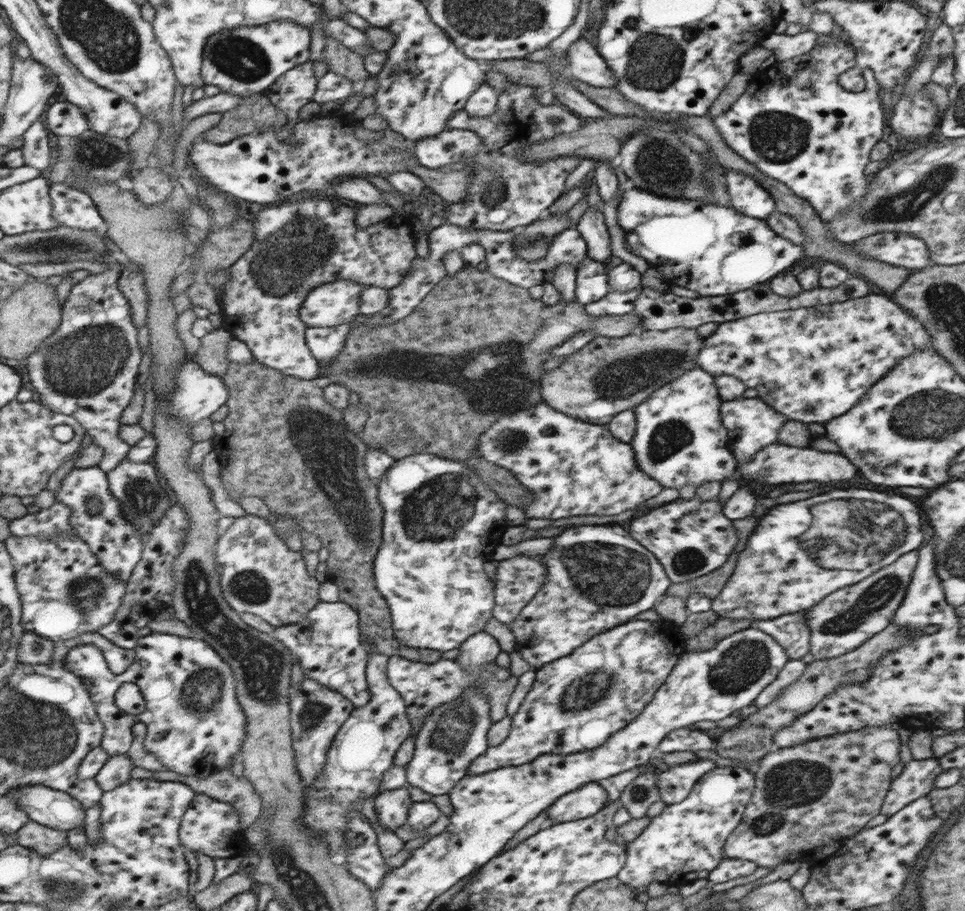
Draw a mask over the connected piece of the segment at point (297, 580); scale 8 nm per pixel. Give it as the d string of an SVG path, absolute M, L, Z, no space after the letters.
M248 514L237 518L235 523L222 533L219 543L219 570L222 573L223 590L228 602L241 614L252 613L264 618L276 628L302 622L308 613L320 605L324 599L321 591L323 584L314 578L308 570L308 562L304 552L292 550L286 542L278 540L280 534L276 532L273 524L264 518Z

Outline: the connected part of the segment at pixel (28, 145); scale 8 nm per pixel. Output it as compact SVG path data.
M37 122L24 137L25 144L22 147L26 164L43 170L45 175L52 166L52 144L48 132L49 128Z

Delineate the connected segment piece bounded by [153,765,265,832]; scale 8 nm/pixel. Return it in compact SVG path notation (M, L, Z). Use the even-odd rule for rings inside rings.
M232 765L225 766L208 777L202 775L188 776L173 770L156 770L153 778L160 781L176 781L188 784L197 793L212 795L221 802L232 802L242 813L242 829L248 829L259 820L261 810L264 810L264 797L256 791L256 785L251 779L236 776Z

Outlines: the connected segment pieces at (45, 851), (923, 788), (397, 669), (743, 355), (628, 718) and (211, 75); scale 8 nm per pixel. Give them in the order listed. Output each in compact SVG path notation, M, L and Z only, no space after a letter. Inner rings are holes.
M30 820L18 832L18 842L20 845L38 850L44 856L50 856L62 850L64 846L68 846L70 840L66 830L52 828L52 826Z
M911 758L904 765L901 774L892 782L887 800L883 804L883 814L891 817L916 799L928 795L935 788L935 779L943 771L938 758Z
M395 654L390 657L387 676L390 678L391 685L395 686L396 690L403 696L407 705L408 718L412 720L414 734L417 735L420 732L420 728L422 728L422 724L432 714L432 710L435 710L440 705L452 702L454 698L459 698L466 688L476 688L480 694L486 696L488 704L492 706L492 722L502 720L507 715L508 702L511 702L512 692L514 692L514 688L519 682L519 677L514 675L510 675L506 680L496 679L496 672L502 668L496 662L489 662L486 668L475 673L463 670L456 660L441 659L436 663L421 664L420 662L401 658Z
M873 291L868 296L850 299L844 302L816 305L812 307L802 307L799 309L761 312L753 316L739 319L731 322L720 324L716 331L710 336L704 338L704 346L699 352L699 367L707 371L713 376L722 376L722 374L730 375L739 378L742 382L747 383L747 387L756 388L759 390L758 396L768 402L776 411L785 413L786 417L792 420L798 420L804 423L819 422L826 423L832 421L832 418L840 417L844 413L848 413L864 394L868 393L902 358L908 358L924 348L932 347L932 337L928 335L928 330L924 329L924 325L912 316L910 312L904 310L891 295L880 291Z
M653 615L634 618L602 634L597 634L595 637L592 637L590 641L586 641L582 646L579 646L579 648L575 650L575 653L570 654L568 657L560 658L559 661L550 662L548 665L544 665L535 671L536 680L534 680L532 688L530 688L528 694L526 694L518 712L512 716L511 730L508 737L500 745L488 748L486 753L480 754L480 757L476 758L476 761L472 762L471 766L468 766L467 774L477 775L490 772L494 769L502 769L507 766L524 765L544 754L582 753L584 750L596 749L598 746L606 744L612 734L616 734L619 730L626 728L632 720L638 717L638 714L640 714L647 705L651 704L652 698L655 698L656 690L659 690L660 686L663 686L667 681L666 678L669 677L668 674L672 672L672 668L676 666L678 658L681 658L682 654L686 652L687 639L684 637L684 634L682 636L682 633L678 634L678 632L667 630L668 627L668 622L663 622Z
M274 21L266 25L226 29L212 35L205 50L203 78L206 85L217 86L222 93L245 97L266 94L284 74L310 62L312 29L296 21Z

